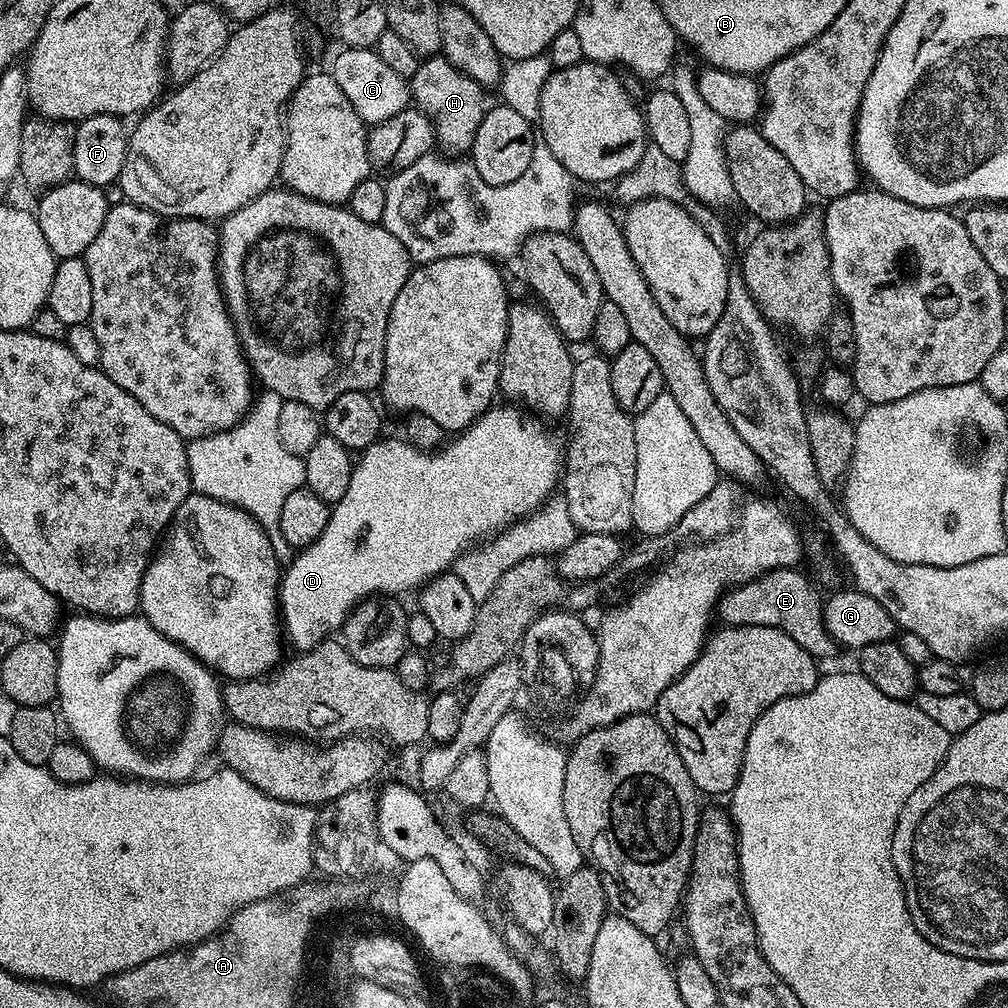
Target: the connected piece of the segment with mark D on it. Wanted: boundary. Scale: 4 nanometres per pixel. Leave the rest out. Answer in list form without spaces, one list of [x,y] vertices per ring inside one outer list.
[[[499,406],[489,408],[480,419],[475,420],[470,427],[459,433],[453,439],[456,440],[453,444],[445,443],[439,450],[416,448],[400,438],[398,440],[381,438],[375,444],[371,444],[370,447],[364,449],[362,455],[355,461],[350,486],[346,486],[346,494],[342,494],[340,501],[331,509],[326,530],[322,530],[320,537],[311,546],[297,551],[295,553],[296,561],[289,568],[287,565],[283,569],[278,607],[287,643],[289,640],[301,653],[309,652],[311,648],[317,648],[319,644],[325,643],[331,637],[328,636],[331,632],[339,633],[343,629],[348,617],[352,615],[357,605],[367,601],[364,600],[367,596],[372,596],[375,592],[381,592],[384,596],[400,596],[403,592],[412,591],[412,593],[415,593],[423,588],[428,581],[433,580],[434,577],[447,573],[455,565],[456,560],[469,550],[470,546],[484,540],[482,539],[483,536],[486,536],[485,538],[491,537],[493,534],[508,528],[509,525],[531,517],[541,507],[542,504],[540,503],[551,494],[552,487],[555,484],[557,487],[558,477],[562,472],[561,449],[559,452],[556,449],[555,442],[544,433],[544,428],[539,424],[539,422],[541,423],[539,419],[536,419],[537,421],[524,420],[523,414],[525,415],[525,413],[519,407],[504,407],[508,408],[499,408]]]

